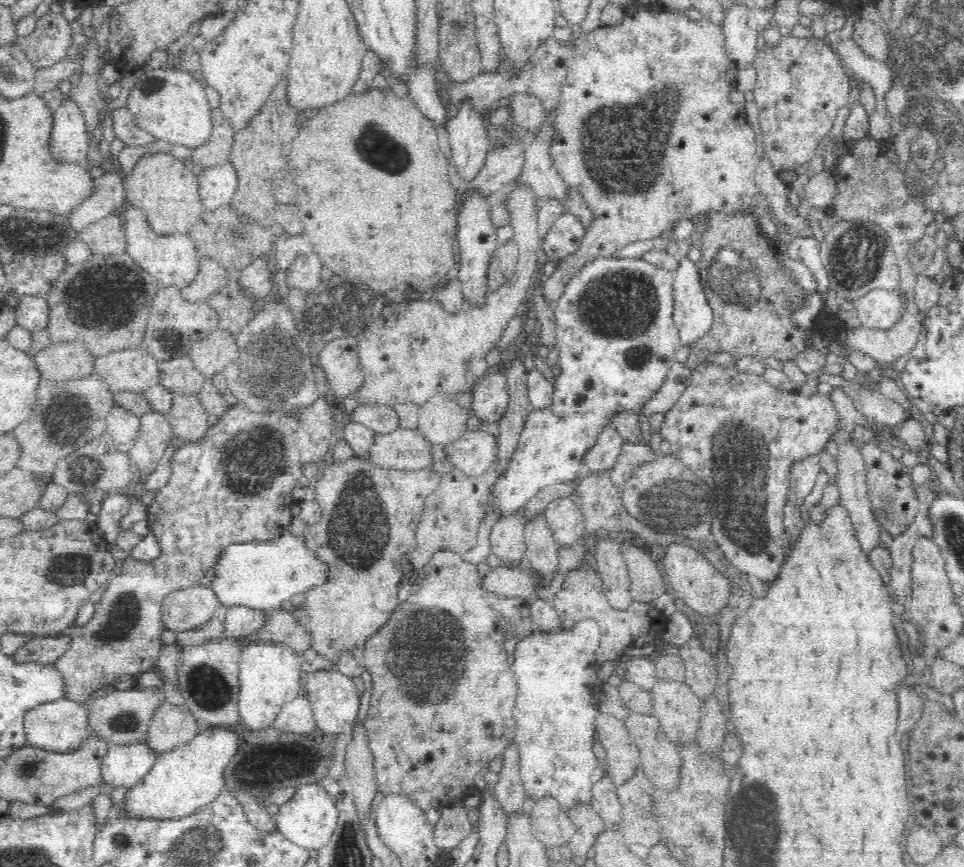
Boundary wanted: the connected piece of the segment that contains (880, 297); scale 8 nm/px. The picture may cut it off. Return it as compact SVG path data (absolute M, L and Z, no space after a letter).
M870 292L858 302L856 315L860 316L860 323L872 326L872 330L892 330L896 326L896 318L900 318L900 298L896 294L880 294Z

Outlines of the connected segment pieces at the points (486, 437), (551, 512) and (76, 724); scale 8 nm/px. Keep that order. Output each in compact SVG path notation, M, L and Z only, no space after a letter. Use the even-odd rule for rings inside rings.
M467 429L458 440L448 443L443 451L449 463L475 478L493 465L496 439L492 433Z
M568 497L554 499L545 509L545 517L559 548L570 548L584 539L585 522L580 508Z
M64 698L46 702L27 710L24 715L25 745L35 749L53 753L71 753L82 744L84 738L87 738L91 732L88 723L88 704L77 702L74 699Z

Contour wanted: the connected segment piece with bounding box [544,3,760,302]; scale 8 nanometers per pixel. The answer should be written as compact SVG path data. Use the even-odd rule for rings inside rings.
M640 3L633 4L628 8L628 14L622 20L622 24L612 26L612 28L600 26L587 33L582 33L580 38L573 40L570 45L573 49L573 58L567 69L565 80L560 86L559 102L553 110L551 122L546 128L549 134L546 152L548 152L551 164L557 174L568 186L572 186L591 208L595 215L595 221L586 230L576 251L560 260L556 270L546 278L544 292L553 302L559 299L565 289L565 284L588 263L594 262L598 258L611 257L617 250L633 241L645 242L662 235L668 235L672 232L674 222L680 218L692 218L692 216L698 216L700 212L714 212L714 210L722 210L722 208L732 210L734 206L740 206L740 204L758 198L754 173L760 160L759 139L756 137L756 132L752 132L752 128L746 124L742 108L734 105L728 98L731 92L730 88L734 88L730 78L732 78L732 74L736 74L737 70L734 63L726 56L724 35L720 26L705 18L691 20L683 13L667 9L662 12L662 10L654 10L652 7L642 8Z

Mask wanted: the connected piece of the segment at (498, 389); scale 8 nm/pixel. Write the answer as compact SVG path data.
M486 373L478 380L471 394L475 416L482 421L496 423L498 418L502 416L506 402L508 402L505 375Z

